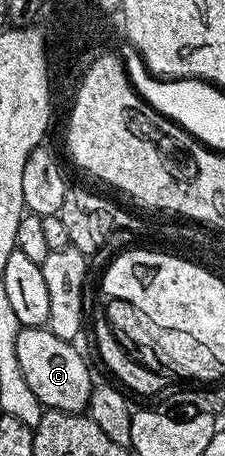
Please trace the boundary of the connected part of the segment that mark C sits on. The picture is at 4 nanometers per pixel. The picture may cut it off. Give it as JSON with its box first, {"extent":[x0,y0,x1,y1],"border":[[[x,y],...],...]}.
{"extent":[16,328,92,413],"border":[[[22,328],[18,332],[16,339],[16,359],[20,359],[20,371],[32,387],[32,395],[46,409],[59,409],[65,413],[82,413],[89,406],[90,395],[92,392],[92,380],[90,381],[90,369],[86,366],[86,361],[82,358],[82,353],[78,350],[77,344],[60,339],[52,335],[48,328]]]}

